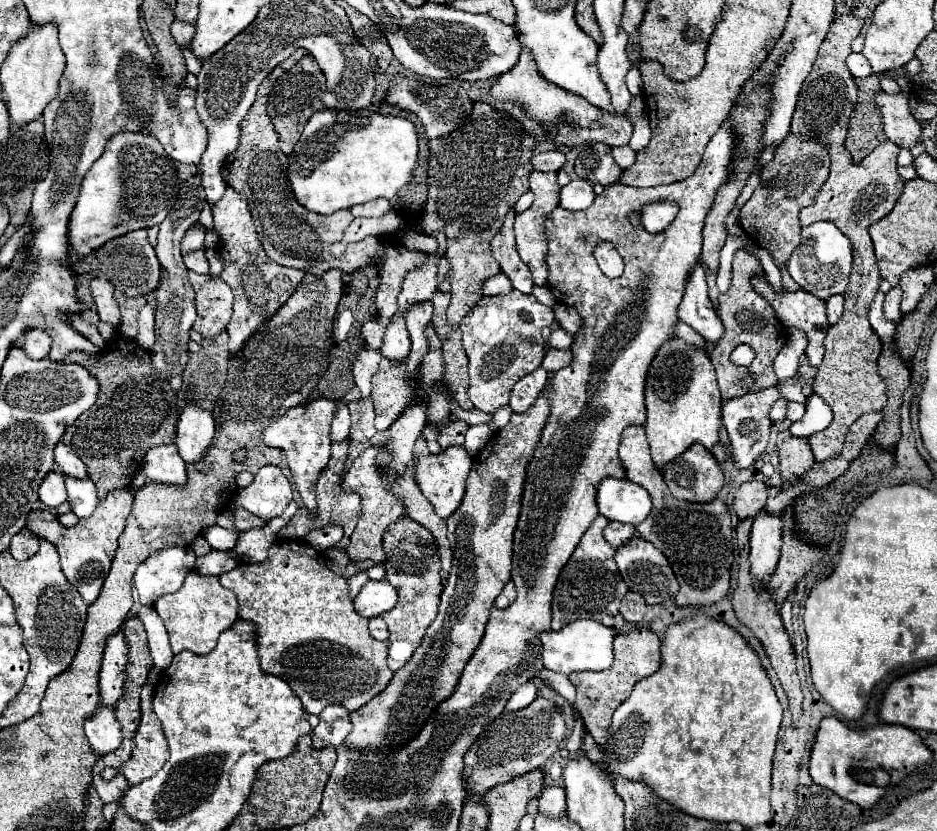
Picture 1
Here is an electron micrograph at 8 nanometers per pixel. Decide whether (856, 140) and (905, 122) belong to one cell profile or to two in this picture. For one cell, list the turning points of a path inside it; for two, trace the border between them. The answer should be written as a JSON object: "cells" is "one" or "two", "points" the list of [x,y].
{"cells":"two","points":[[880,90],[874,96],[874,98],[875,103],[878,105],[879,111],[882,115],[883,131],[886,133],[887,139]]}

